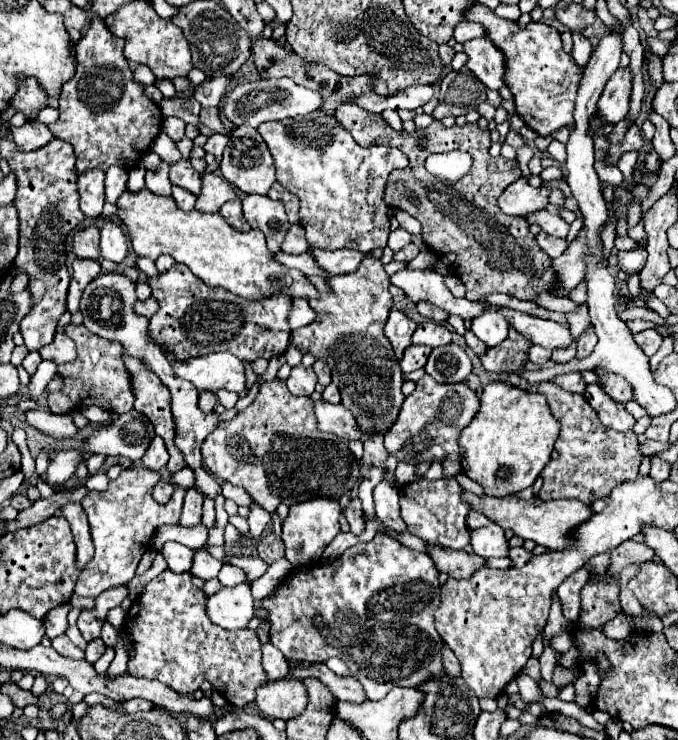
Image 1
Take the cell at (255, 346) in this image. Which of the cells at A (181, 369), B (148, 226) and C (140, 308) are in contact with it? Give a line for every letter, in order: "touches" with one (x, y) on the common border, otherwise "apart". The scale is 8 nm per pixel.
A: touches (205, 354)
B: touches (227, 289)
C: touches (157, 306)

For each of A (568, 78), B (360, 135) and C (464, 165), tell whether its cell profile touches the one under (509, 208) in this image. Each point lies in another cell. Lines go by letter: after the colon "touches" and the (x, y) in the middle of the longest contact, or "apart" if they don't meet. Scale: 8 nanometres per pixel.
A: apart
B: touches (501, 193)
C: apart

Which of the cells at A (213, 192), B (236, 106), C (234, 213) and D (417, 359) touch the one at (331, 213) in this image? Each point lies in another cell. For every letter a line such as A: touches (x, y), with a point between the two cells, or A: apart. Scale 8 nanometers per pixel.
A: apart
B: touches (288, 117)
C: apart
D: apart

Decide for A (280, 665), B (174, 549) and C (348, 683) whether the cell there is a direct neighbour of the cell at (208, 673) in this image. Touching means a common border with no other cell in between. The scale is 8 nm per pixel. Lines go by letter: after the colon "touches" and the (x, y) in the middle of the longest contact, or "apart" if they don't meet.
A: touches (261, 663)
B: touches (176, 572)
C: apart

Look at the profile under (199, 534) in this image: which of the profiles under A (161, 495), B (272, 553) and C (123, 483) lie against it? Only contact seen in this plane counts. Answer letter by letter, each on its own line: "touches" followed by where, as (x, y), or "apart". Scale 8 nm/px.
A: apart
B: apart
C: touches (158, 528)

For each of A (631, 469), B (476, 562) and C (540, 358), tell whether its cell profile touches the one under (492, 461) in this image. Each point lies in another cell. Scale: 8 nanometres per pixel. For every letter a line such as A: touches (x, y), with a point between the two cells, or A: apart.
A: touches (549, 410)
B: apart
C: apart

